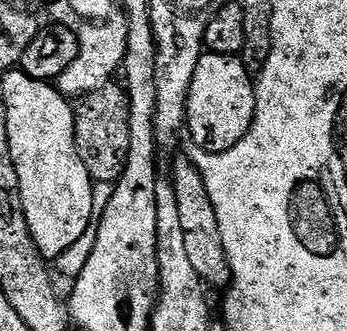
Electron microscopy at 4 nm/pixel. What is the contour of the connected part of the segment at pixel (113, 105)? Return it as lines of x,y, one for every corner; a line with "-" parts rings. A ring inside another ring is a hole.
109,84
79,99
76,111
76,147
93,183
114,184
124,174
130,148
130,104
123,85

